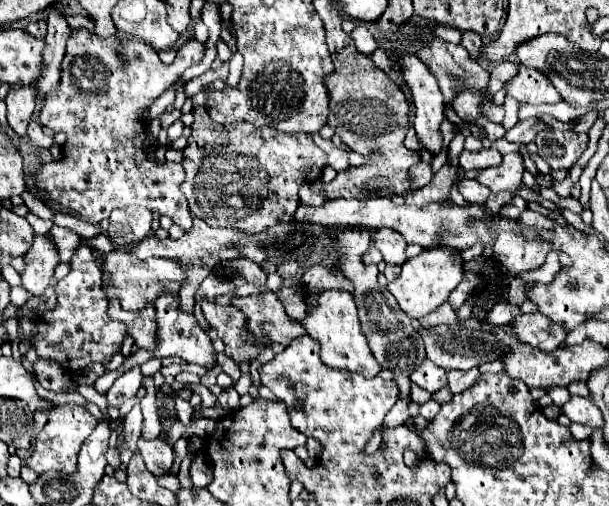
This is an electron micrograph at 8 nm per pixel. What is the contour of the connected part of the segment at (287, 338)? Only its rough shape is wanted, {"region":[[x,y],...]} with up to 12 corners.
{"region":[[276,293],[232,299],[254,335],[290,345],[304,335]]}

